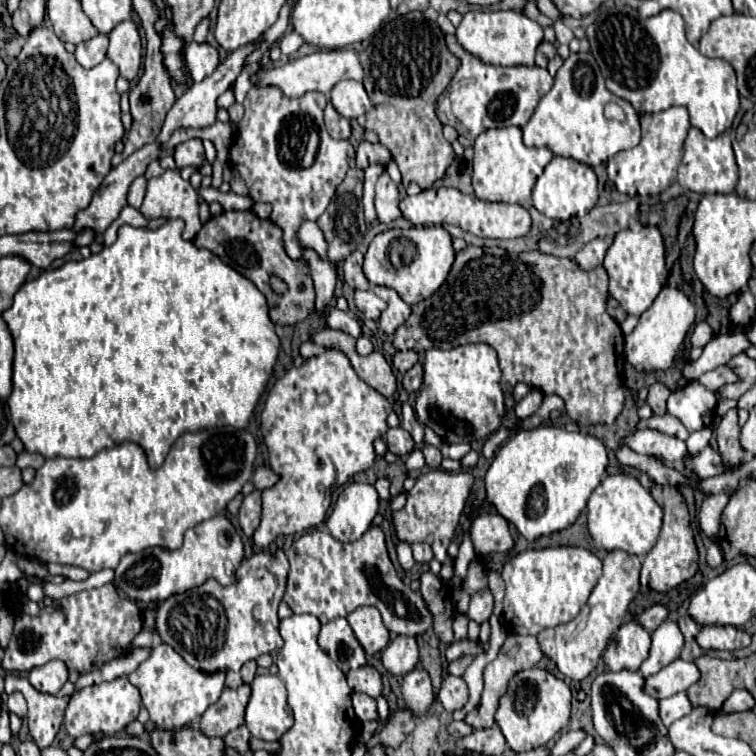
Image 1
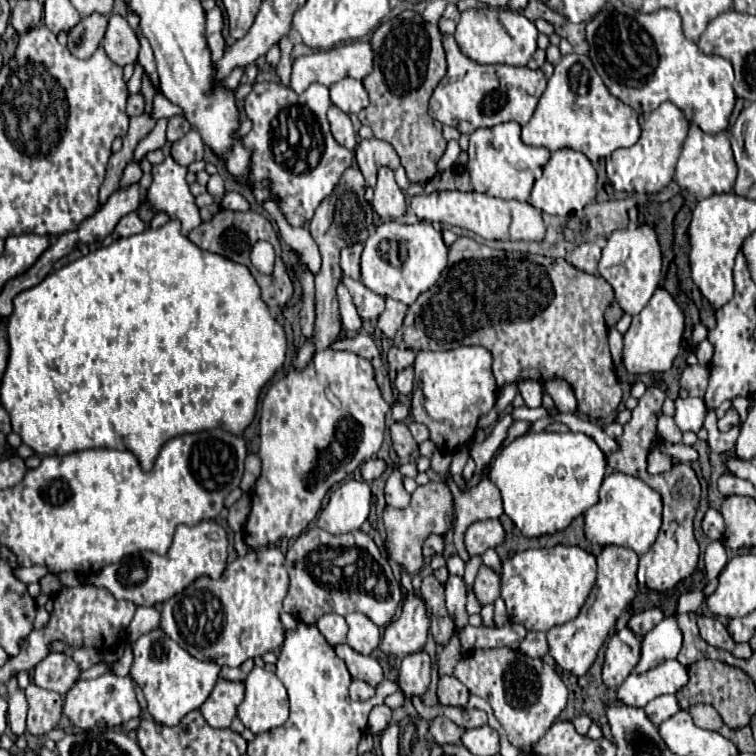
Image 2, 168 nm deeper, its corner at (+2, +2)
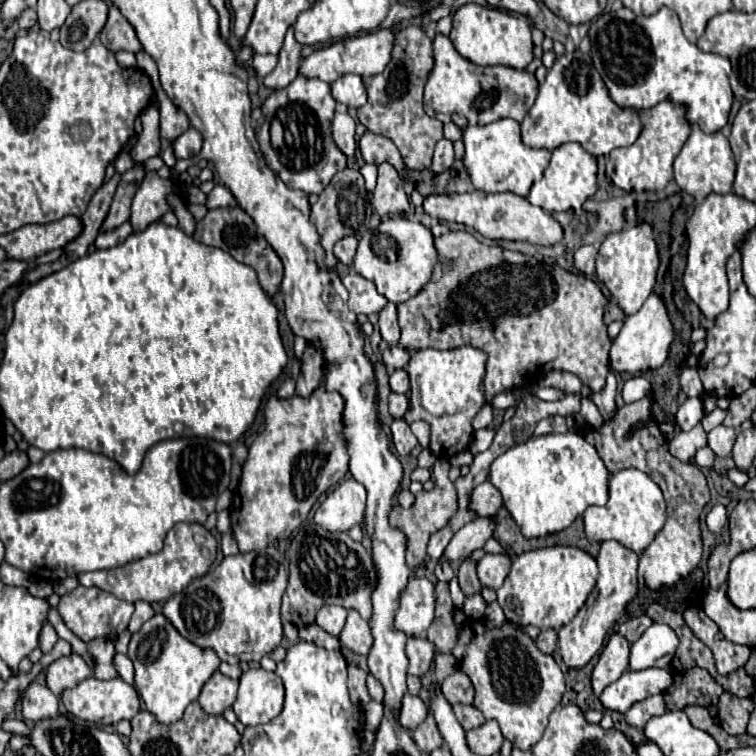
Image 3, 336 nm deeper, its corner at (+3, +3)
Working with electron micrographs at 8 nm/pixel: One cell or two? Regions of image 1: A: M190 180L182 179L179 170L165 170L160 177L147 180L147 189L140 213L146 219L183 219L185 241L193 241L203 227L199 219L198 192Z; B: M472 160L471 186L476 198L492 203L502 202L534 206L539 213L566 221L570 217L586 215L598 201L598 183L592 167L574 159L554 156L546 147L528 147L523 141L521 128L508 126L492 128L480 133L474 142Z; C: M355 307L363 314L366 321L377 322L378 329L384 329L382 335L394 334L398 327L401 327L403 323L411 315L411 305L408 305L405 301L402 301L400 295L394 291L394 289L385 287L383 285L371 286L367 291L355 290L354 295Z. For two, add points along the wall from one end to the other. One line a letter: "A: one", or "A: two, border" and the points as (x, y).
A: one
B: two, border (554, 156), (535, 180), (529, 203)
C: two, border (371, 287), (386, 304), (377, 321)

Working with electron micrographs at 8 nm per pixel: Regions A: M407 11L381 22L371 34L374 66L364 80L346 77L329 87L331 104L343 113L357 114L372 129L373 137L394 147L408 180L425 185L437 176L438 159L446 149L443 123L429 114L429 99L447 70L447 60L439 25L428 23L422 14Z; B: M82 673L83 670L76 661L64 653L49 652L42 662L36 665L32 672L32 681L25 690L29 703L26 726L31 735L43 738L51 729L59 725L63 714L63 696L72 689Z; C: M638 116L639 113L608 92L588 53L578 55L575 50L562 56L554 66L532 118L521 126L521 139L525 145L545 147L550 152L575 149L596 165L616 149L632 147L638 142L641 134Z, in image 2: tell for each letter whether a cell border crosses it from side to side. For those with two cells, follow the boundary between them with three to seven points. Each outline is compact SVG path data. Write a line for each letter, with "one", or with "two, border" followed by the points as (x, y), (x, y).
A: two, border (362, 80), (361, 83), (368, 95), (368, 105), (356, 113)
B: two, border (31, 681), (47, 689), (62, 696)
C: one

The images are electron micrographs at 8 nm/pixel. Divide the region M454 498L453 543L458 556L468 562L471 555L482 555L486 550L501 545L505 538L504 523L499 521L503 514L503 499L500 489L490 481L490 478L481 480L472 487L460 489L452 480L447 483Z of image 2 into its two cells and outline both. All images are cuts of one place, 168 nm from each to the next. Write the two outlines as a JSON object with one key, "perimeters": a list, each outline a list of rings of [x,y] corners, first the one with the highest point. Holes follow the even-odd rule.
{"perimeters":[[[[490,478],[481,480],[472,487],[460,489],[452,480],[447,483],[454,498],[453,543],[458,556],[468,562],[470,554],[464,545],[464,534],[468,527],[476,521],[500,518],[503,514],[503,499],[500,489],[490,481]]],[[[499,518],[472,523],[464,534],[464,545],[470,555],[482,555],[486,550],[501,545],[505,538],[504,523]]]]}

